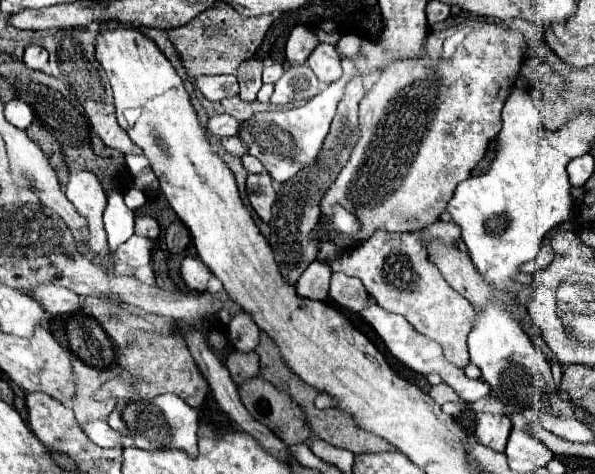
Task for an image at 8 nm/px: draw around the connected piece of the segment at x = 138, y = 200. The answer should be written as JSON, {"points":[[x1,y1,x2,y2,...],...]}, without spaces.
{"points":[[130,189,130,191,124,195,124,201,126,201,126,205,128,205,132,211,136,211,136,209,140,209,140,207,144,205,146,197,144,197,144,193,138,191,138,189]]}

